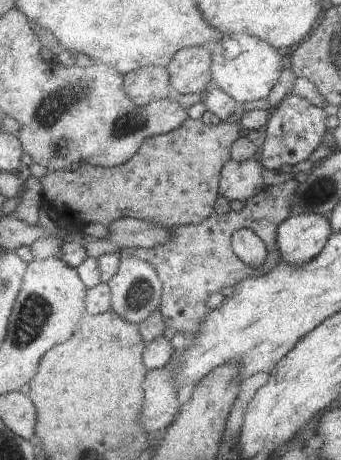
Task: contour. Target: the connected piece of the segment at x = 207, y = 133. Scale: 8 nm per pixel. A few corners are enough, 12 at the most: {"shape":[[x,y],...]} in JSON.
{"shape":[[188,118],[122,167],[48,170],[72,225],[215,214],[240,123]]}

